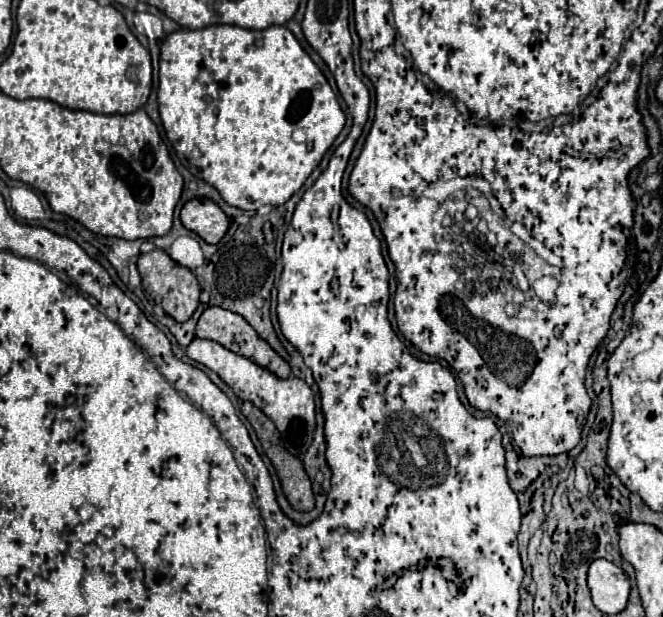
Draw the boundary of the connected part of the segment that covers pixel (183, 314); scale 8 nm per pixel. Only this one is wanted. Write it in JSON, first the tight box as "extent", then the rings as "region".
{"extent":[138,249,200,321],"region":[[[154,249],[150,253],[140,253],[138,255],[138,271],[142,277],[142,287],[146,289],[146,293],[176,321],[188,321],[192,317],[192,313],[198,307],[198,295],[200,295],[200,285],[196,281],[196,275],[188,269],[178,265],[176,261],[172,261],[168,257],[166,251],[162,249]]]}

